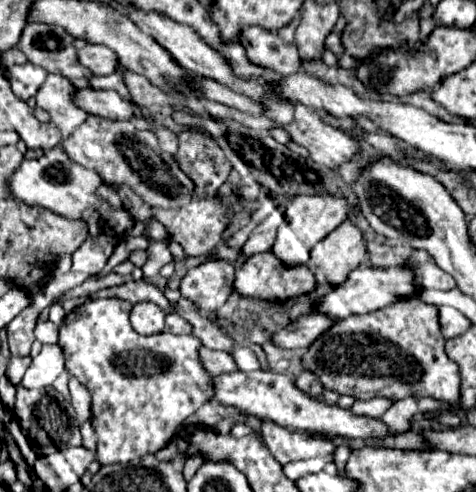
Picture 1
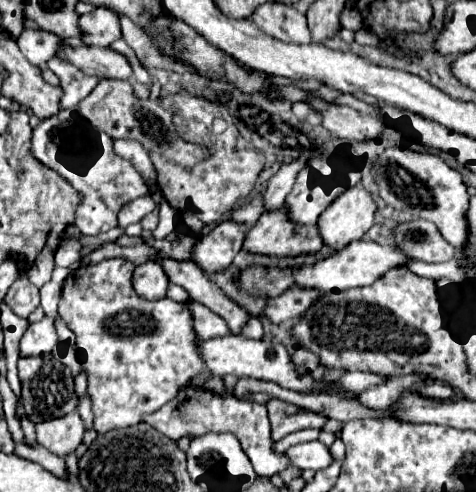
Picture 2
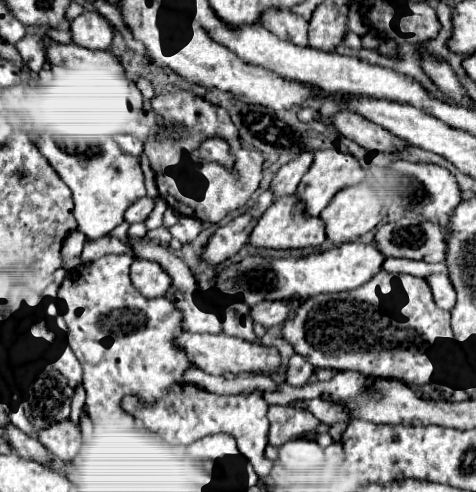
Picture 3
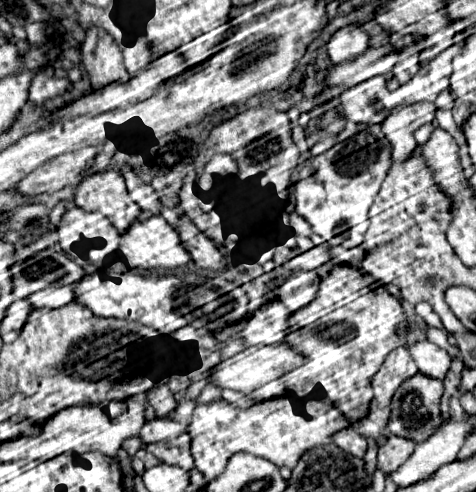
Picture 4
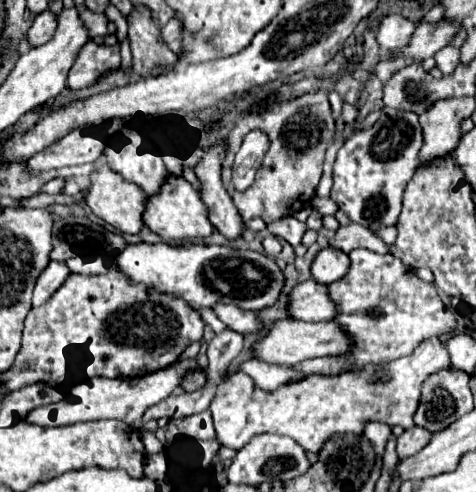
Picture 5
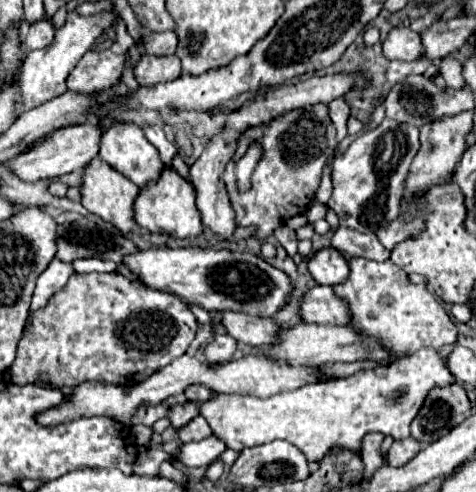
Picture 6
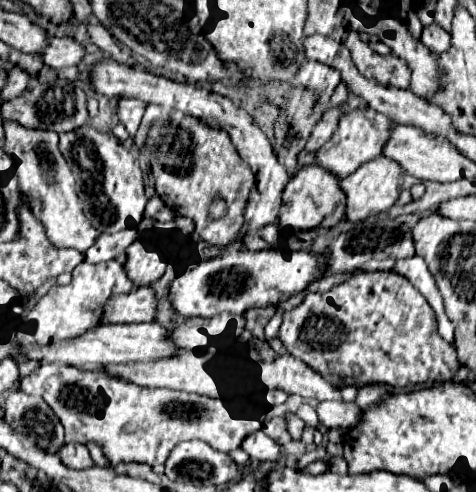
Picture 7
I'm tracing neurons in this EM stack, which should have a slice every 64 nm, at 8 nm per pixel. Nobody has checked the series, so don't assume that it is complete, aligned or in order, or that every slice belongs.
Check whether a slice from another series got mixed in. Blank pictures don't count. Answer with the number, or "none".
none

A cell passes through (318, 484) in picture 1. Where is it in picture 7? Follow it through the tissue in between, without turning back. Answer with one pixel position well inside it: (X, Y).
(260, 448)

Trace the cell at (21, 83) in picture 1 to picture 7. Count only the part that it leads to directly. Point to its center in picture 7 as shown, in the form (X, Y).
(17, 81)

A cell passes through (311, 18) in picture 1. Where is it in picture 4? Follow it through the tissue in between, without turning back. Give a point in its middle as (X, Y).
(102, 60)

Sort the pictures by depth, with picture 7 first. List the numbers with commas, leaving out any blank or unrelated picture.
7, 6, 5, 4, 3, 2, 1

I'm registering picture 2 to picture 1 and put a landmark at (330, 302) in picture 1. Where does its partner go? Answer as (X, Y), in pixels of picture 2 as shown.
(334, 272)

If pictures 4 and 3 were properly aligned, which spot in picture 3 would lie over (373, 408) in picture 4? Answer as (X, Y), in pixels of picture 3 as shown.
(83, 398)

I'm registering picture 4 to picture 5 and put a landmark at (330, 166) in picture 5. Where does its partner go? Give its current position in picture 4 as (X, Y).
(295, 186)

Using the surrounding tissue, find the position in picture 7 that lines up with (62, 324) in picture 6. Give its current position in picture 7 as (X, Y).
(413, 324)

